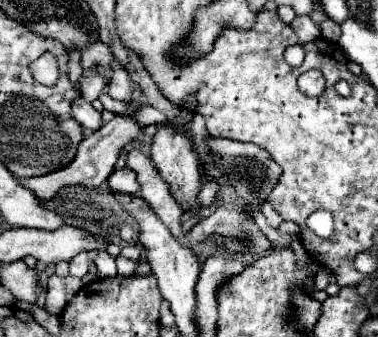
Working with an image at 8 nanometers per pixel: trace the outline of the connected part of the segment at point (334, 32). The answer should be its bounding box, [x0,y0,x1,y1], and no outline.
[321,19,341,41]

